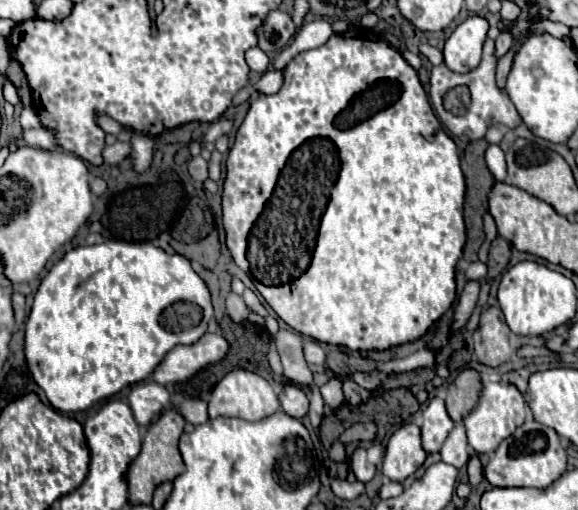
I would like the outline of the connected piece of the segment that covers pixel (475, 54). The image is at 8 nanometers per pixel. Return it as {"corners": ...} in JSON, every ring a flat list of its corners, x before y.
{"corners":[[469,16,463,24,459,24,443,48,447,68,459,74,477,68,481,62,481,48,487,38,487,30,489,24,481,16]]}

